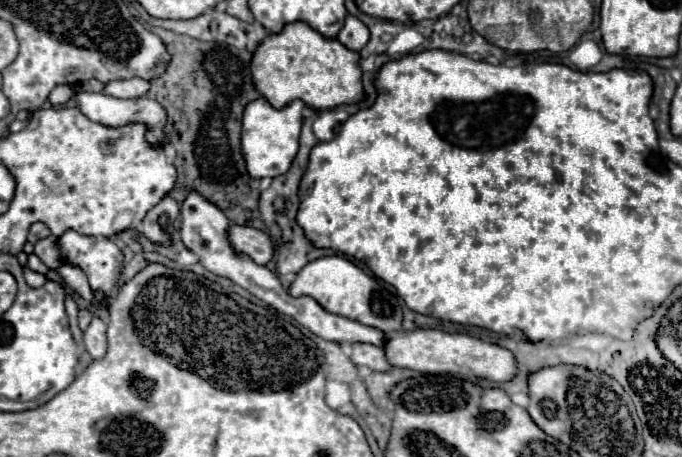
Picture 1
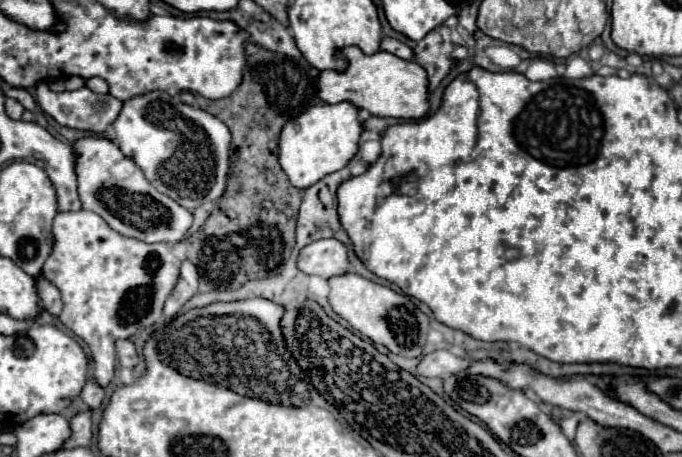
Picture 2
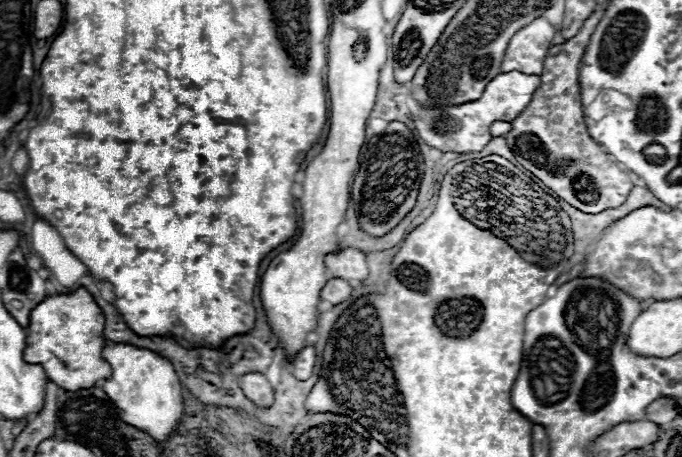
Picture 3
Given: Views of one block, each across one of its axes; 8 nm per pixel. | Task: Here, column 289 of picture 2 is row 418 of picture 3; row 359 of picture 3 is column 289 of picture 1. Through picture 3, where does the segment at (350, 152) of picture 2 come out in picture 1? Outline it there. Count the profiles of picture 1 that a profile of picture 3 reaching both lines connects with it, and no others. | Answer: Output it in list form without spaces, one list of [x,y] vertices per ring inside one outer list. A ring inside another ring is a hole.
[[[256,98],[246,104],[242,114],[242,154],[246,160],[248,174],[252,178],[264,178],[264,176],[278,176],[284,174],[296,152],[298,152],[298,134],[302,128],[302,108],[304,104],[294,100],[282,110],[272,108],[264,98]]]

